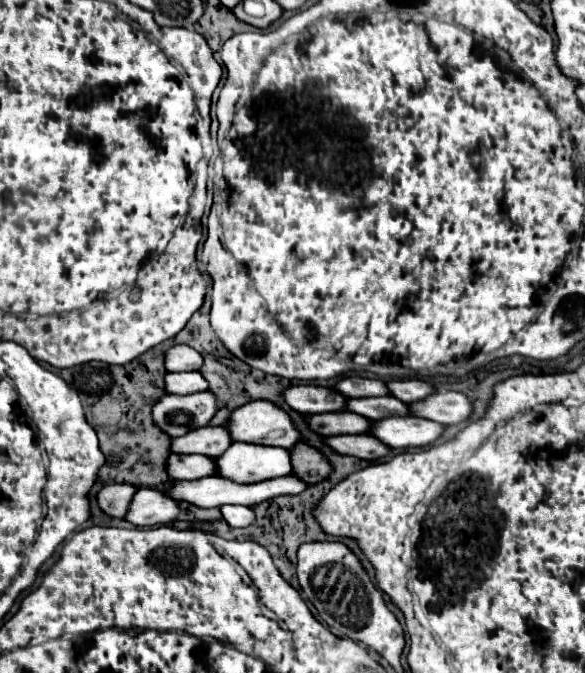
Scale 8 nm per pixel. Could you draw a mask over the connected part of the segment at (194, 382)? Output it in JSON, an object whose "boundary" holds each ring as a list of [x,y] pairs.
{"boundary":[[[168,372],[166,392],[168,394],[196,394],[208,390],[206,378],[200,372]]]}

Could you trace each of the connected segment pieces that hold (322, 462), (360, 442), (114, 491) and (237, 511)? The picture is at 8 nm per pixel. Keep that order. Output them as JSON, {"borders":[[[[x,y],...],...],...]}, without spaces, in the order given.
{"borders":[[[[298,442],[292,448],[292,466],[294,474],[308,484],[318,484],[318,480],[326,480],[326,476],[334,472],[334,468],[330,468],[328,458],[318,448],[306,442]]],[[[368,434],[330,436],[326,438],[326,442],[340,454],[350,454],[364,460],[378,460],[390,452],[382,442],[374,440],[374,436],[368,436]]],[[[106,484],[98,492],[98,506],[108,516],[124,518],[136,490],[138,490],[138,486],[134,486],[134,484]]],[[[222,506],[222,516],[224,520],[232,526],[232,528],[246,528],[250,524],[254,524],[256,516],[254,510],[248,506]]]]}

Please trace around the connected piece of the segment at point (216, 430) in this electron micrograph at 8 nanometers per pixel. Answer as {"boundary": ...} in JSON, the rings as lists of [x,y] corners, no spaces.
{"boundary":[[[206,426],[188,432],[186,436],[172,438],[172,452],[178,454],[206,454],[206,456],[222,456],[226,448],[230,448],[230,432],[226,426]]]}

